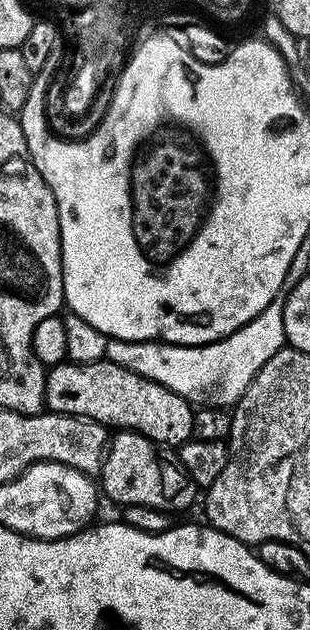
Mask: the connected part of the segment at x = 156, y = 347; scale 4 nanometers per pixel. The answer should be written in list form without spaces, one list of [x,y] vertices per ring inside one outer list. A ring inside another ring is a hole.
[[[276,300],[253,316],[253,320],[218,342],[207,342],[204,346],[179,346],[176,342],[123,342],[113,338],[108,341],[105,358],[177,392],[192,404],[202,403],[202,398],[207,397],[212,398],[210,401],[216,407],[227,408],[239,401],[265,360],[283,349],[286,341],[283,303]]]

